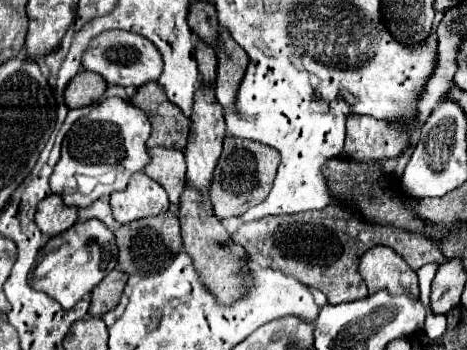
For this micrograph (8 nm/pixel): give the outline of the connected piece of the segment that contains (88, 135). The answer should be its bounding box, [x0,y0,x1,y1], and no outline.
[51,97,151,197]

